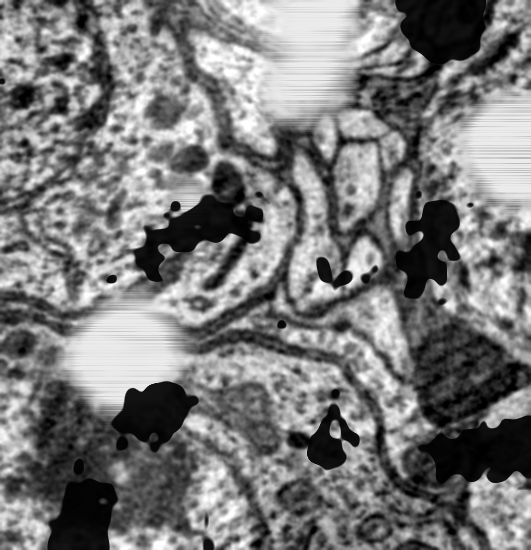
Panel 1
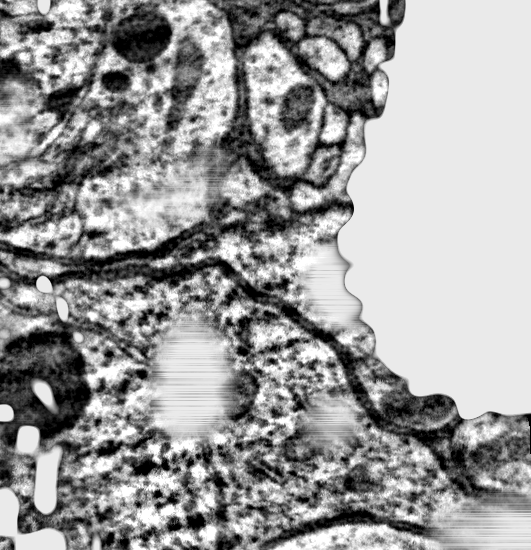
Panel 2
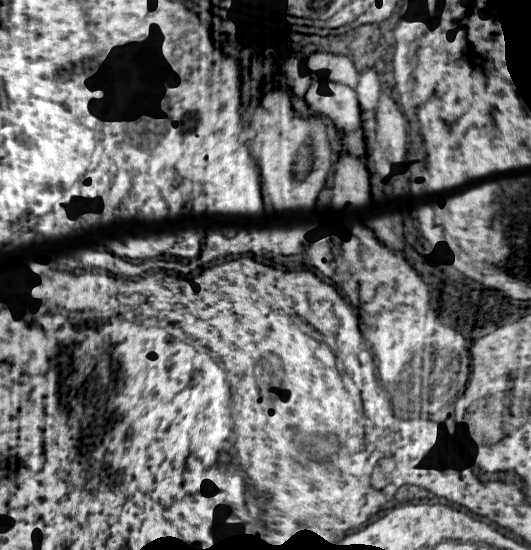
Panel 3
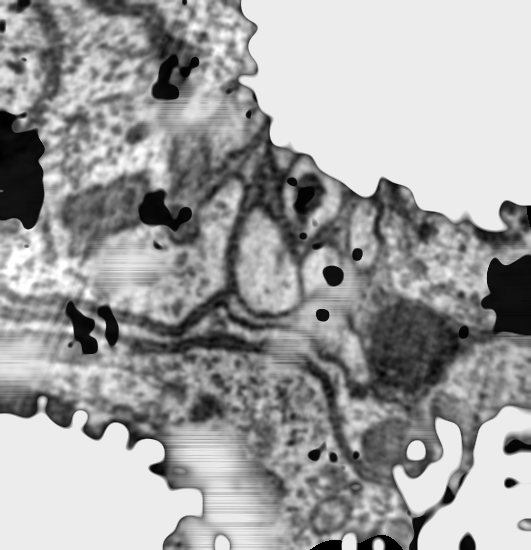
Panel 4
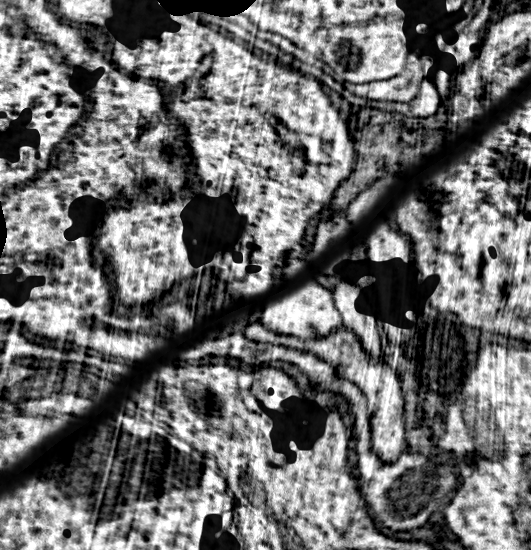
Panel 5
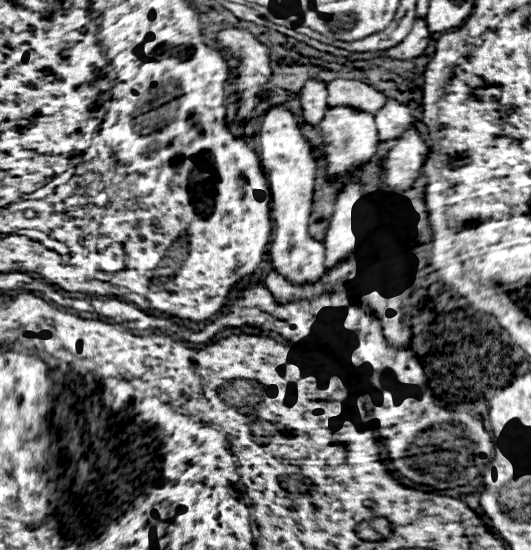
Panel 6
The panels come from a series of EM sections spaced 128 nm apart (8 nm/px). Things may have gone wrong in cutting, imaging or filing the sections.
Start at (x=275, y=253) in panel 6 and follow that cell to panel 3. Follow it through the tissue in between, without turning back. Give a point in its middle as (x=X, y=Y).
(x=296, y=157)

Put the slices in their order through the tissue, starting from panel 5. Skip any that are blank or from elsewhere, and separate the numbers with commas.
5, 4, 1, 6, 3, 2

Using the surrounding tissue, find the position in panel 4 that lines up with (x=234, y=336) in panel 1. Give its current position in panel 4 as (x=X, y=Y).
(x=206, y=327)

